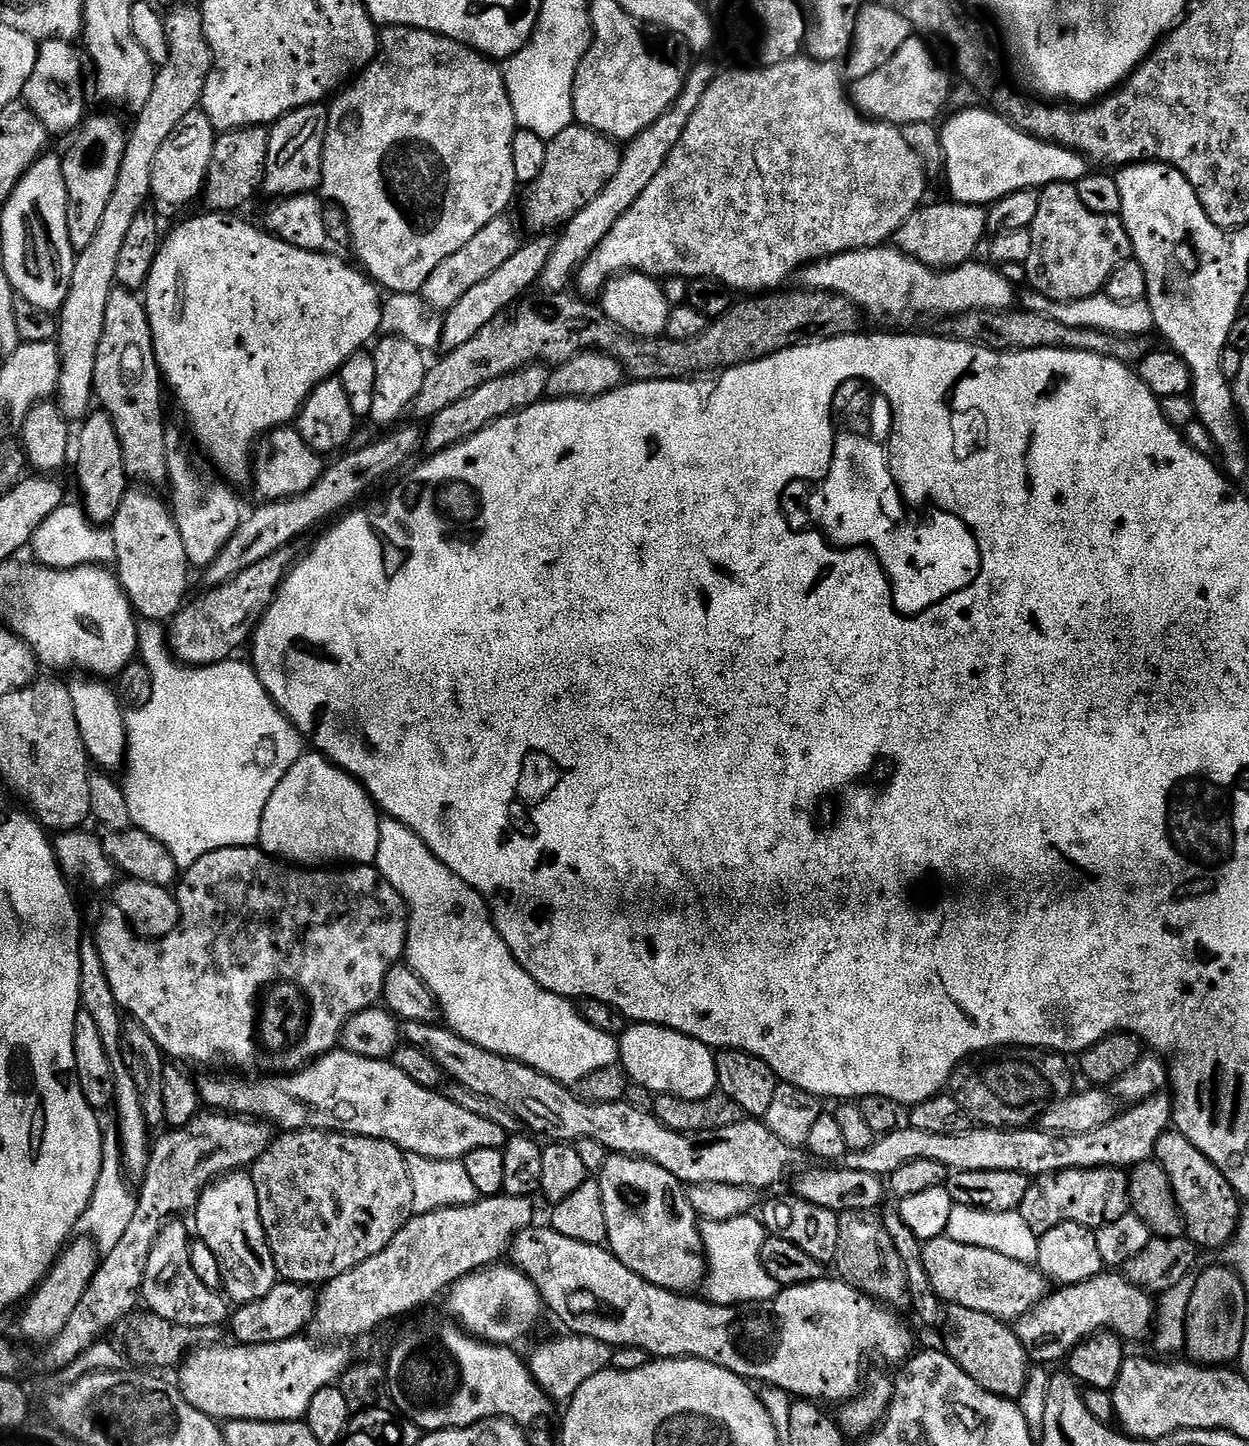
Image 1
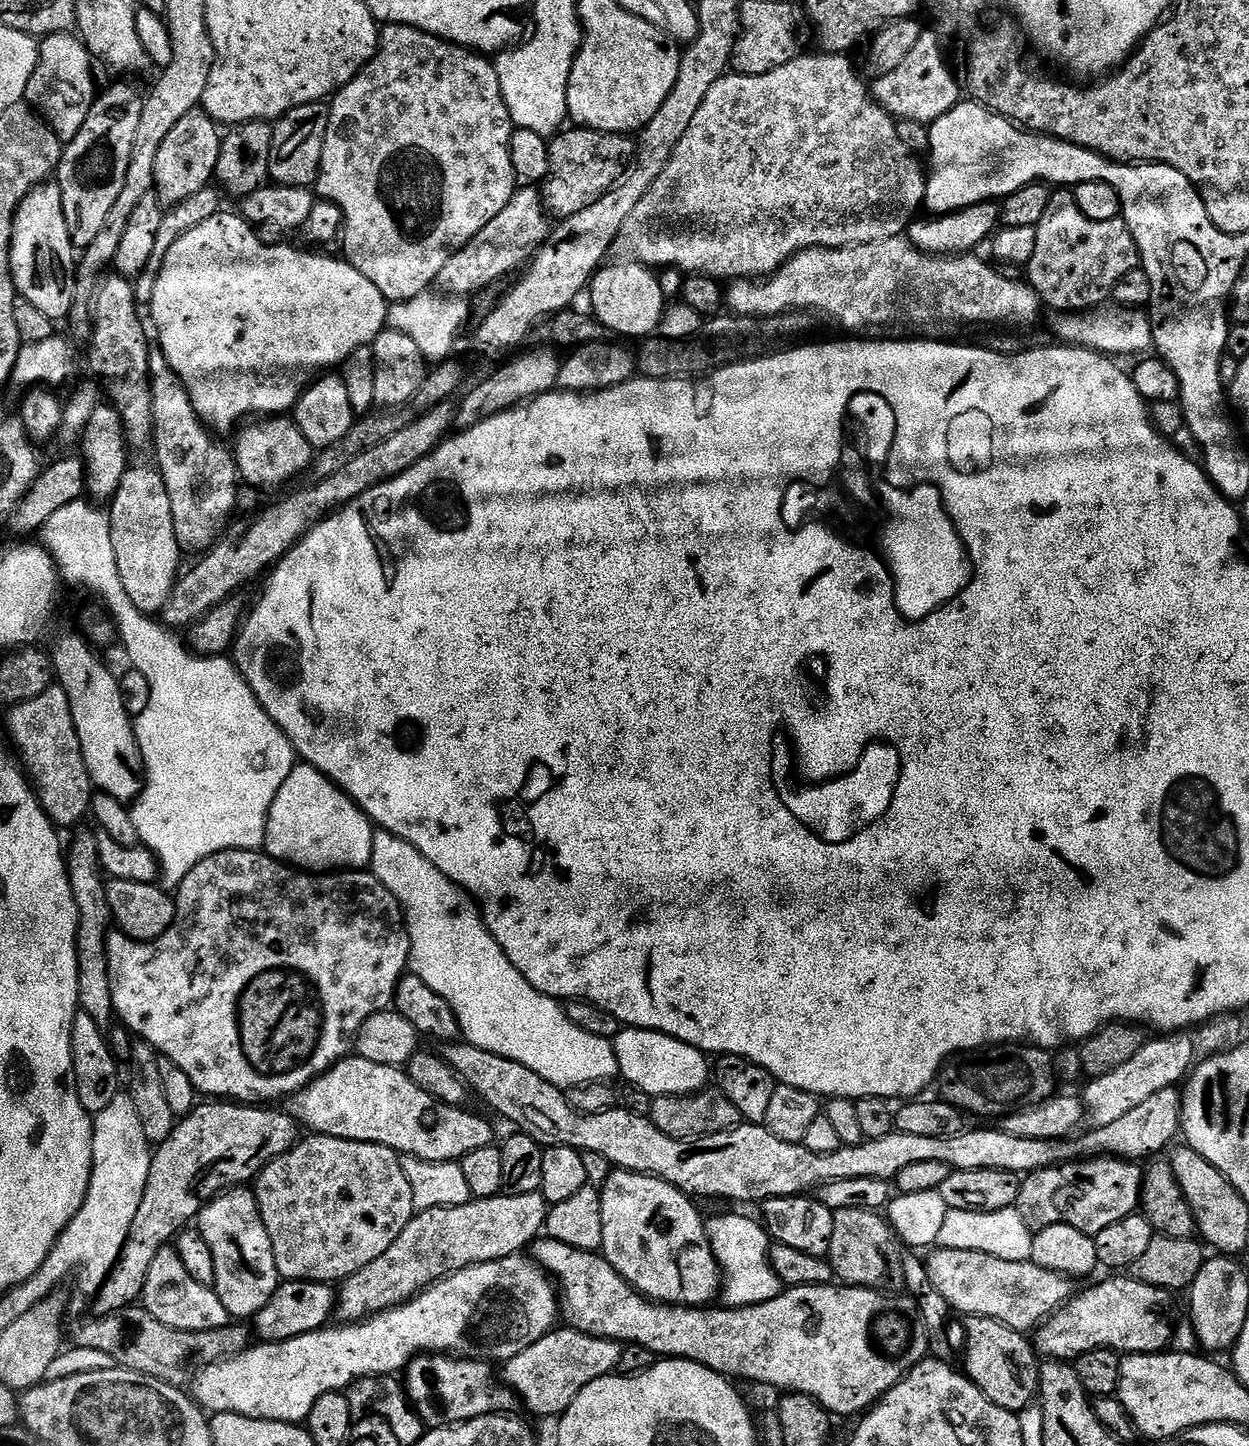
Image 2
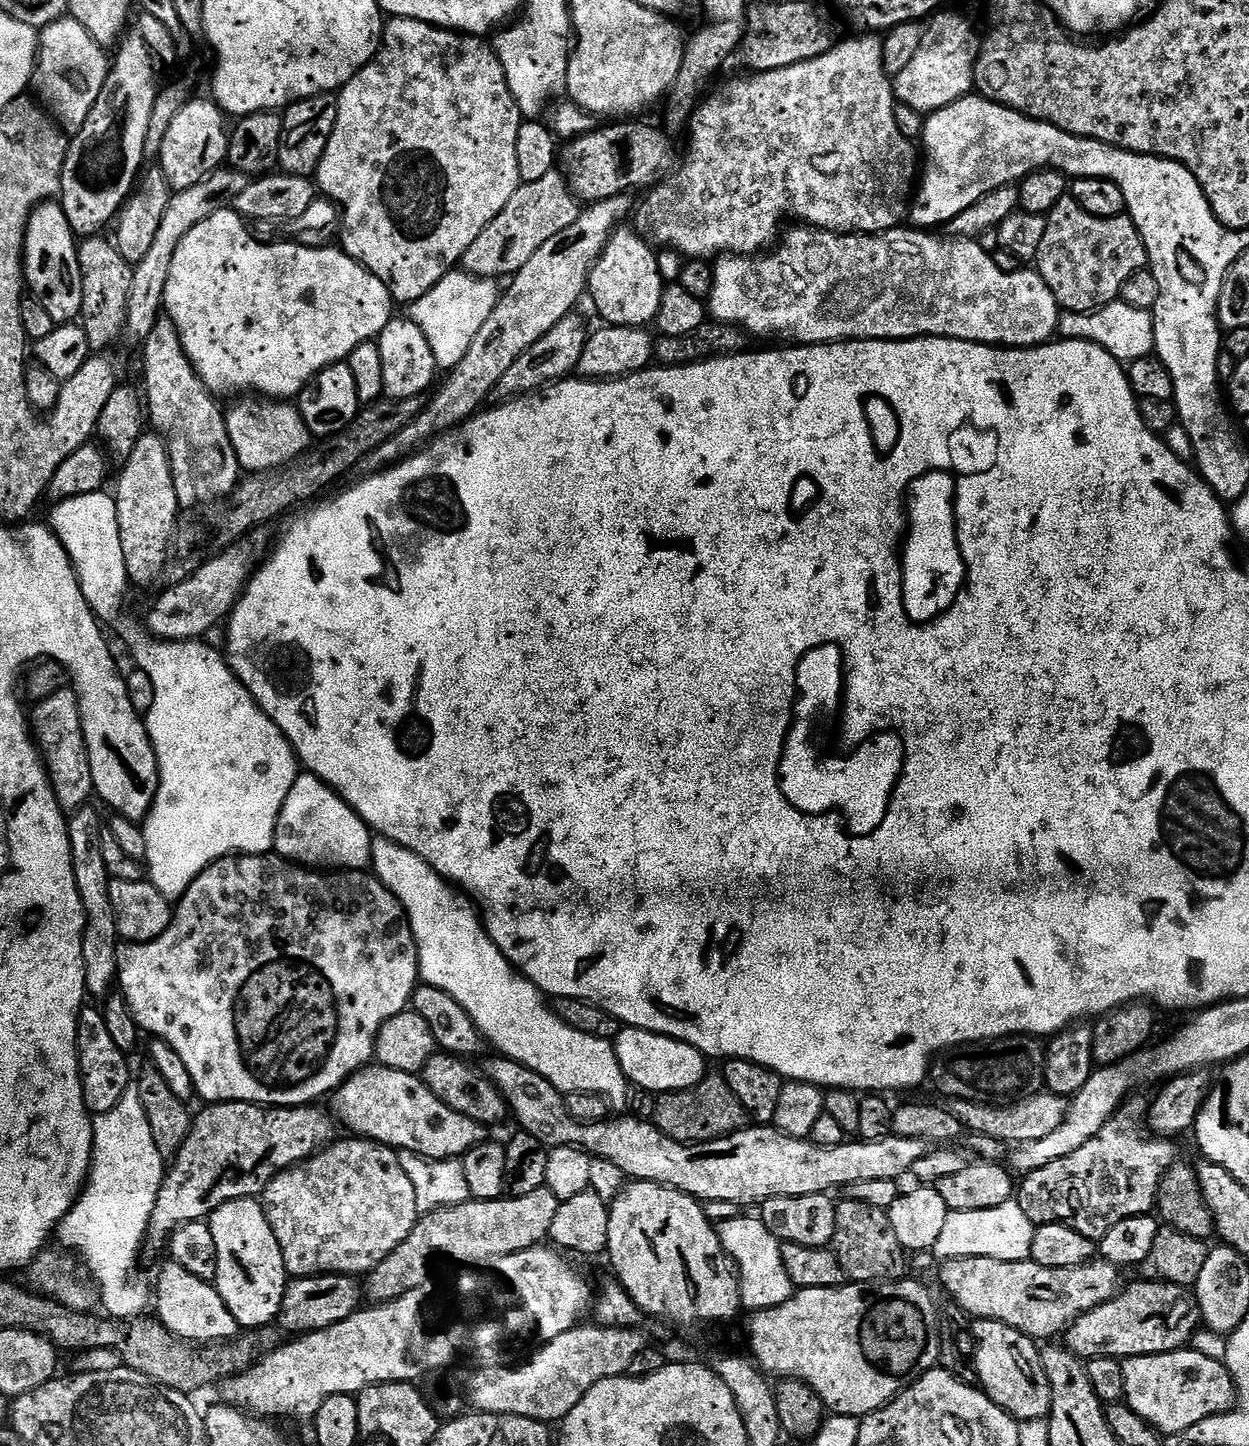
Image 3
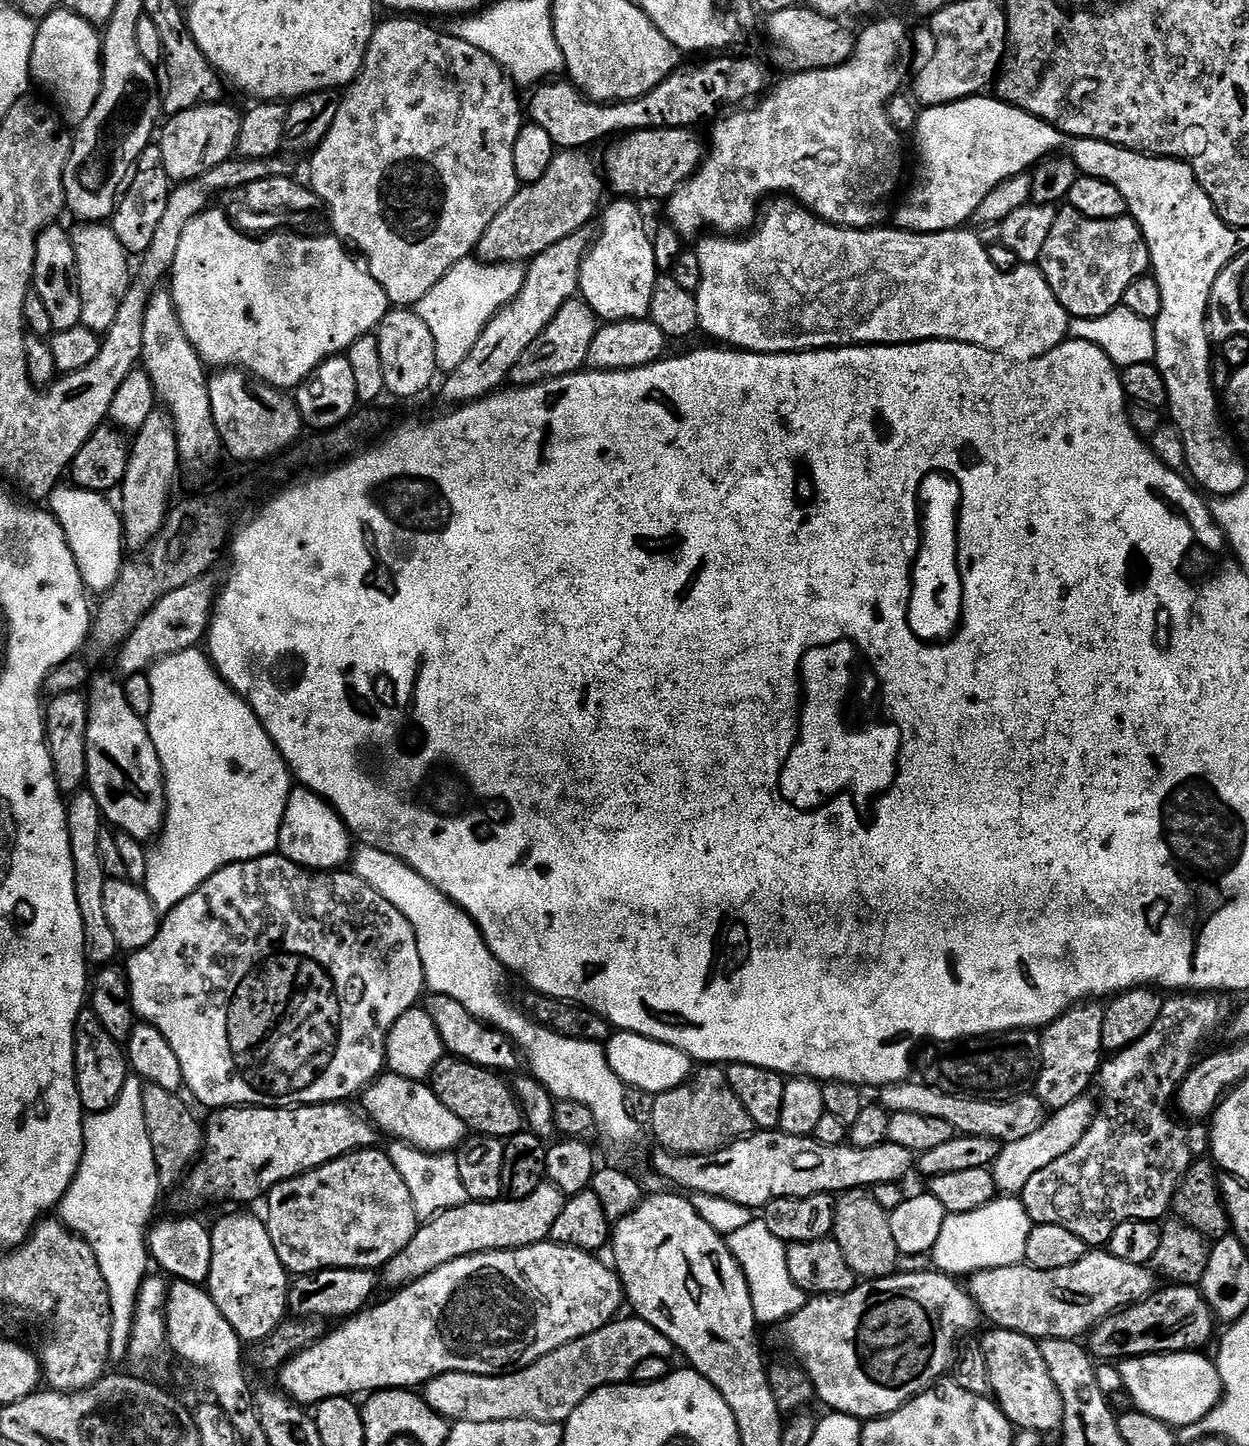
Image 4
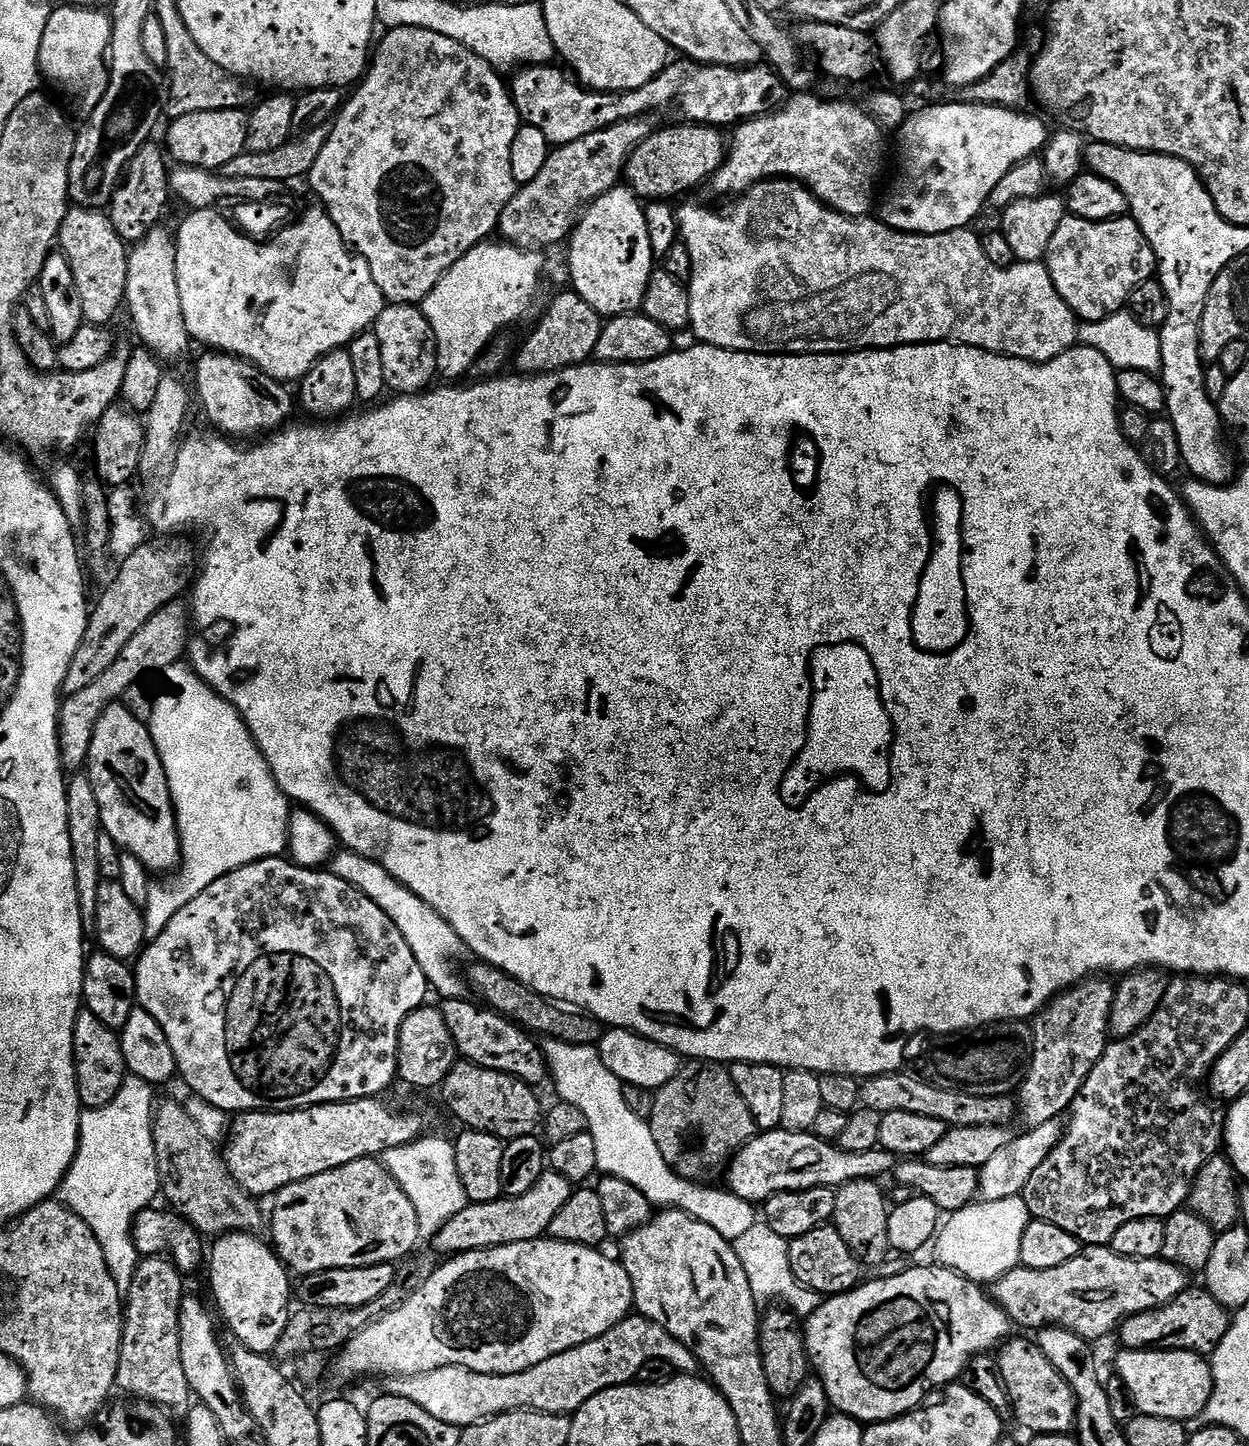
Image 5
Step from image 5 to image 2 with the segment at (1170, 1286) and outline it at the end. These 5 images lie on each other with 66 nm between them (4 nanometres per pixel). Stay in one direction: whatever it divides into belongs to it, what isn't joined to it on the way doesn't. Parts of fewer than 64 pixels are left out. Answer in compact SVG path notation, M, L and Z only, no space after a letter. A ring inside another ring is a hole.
M937 1247L927 1253L926 1263L934 1290L942 1294L953 1313L965 1312L968 1318L985 1316L1000 1320L1025 1334L1039 1328L1074 1295L1073 1281L1069 1277L1054 1270L1042 1270L1042 1266L1031 1260L1010 1262L978 1250Z

